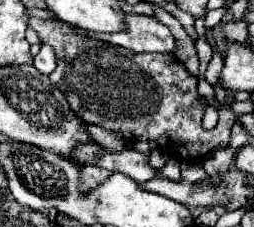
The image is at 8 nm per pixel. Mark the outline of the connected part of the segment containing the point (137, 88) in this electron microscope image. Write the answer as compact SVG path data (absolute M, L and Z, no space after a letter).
M31 17L29 27L37 31L43 43L55 49L57 67L49 79L85 123L117 131L129 143L159 141L182 159L204 156L229 145L229 133L237 117L227 109L219 113L217 127L205 131L201 119L209 101L199 97L197 79L187 73L175 55L133 53L105 41L77 37L59 19Z

